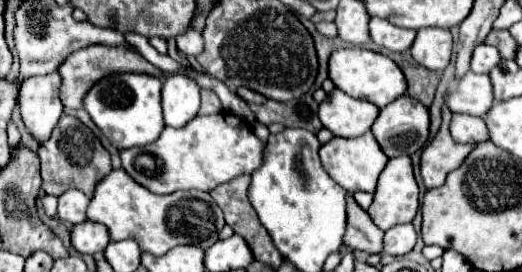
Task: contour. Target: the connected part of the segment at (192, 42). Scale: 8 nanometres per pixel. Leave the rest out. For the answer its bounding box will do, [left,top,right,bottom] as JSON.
[177,28,203,56]

